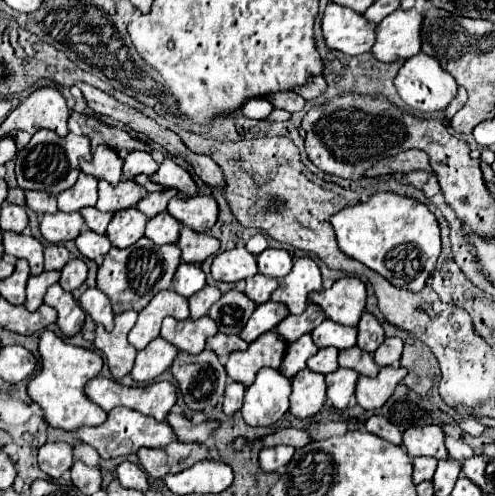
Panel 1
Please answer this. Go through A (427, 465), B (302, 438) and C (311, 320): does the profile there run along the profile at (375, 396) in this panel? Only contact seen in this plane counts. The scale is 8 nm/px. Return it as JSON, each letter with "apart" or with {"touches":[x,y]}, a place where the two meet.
{"A":"apart","B":"apart","C":"apart"}

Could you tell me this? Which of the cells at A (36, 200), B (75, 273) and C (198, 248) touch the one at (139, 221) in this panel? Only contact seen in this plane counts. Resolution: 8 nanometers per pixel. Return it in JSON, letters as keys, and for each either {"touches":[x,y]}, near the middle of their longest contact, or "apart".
{"A":"apart","B":"apart","C":"apart"}

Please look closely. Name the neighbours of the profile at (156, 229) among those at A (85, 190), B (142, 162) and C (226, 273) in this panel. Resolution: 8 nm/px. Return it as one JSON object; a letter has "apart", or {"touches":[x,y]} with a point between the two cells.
{"A":"apart","B":"apart","C":"apart"}

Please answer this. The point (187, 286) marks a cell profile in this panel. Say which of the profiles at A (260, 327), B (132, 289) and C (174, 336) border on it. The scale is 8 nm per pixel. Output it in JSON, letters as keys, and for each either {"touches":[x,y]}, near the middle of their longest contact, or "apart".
{"A":"apart","B":{"touches":[174,274]},"C":"apart"}

